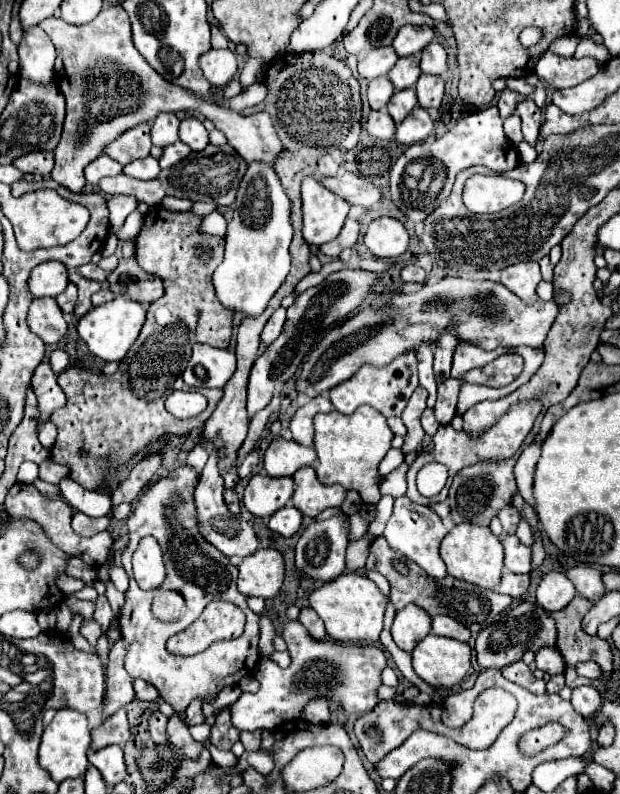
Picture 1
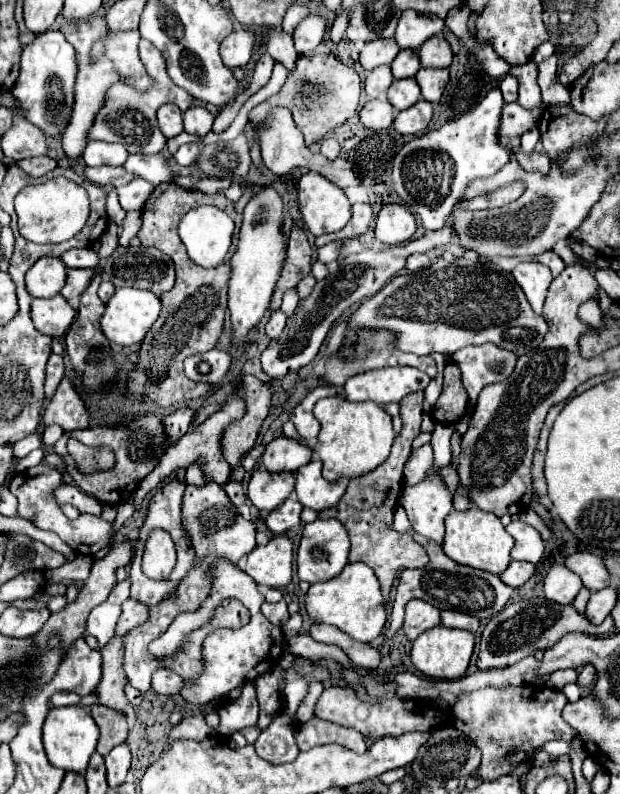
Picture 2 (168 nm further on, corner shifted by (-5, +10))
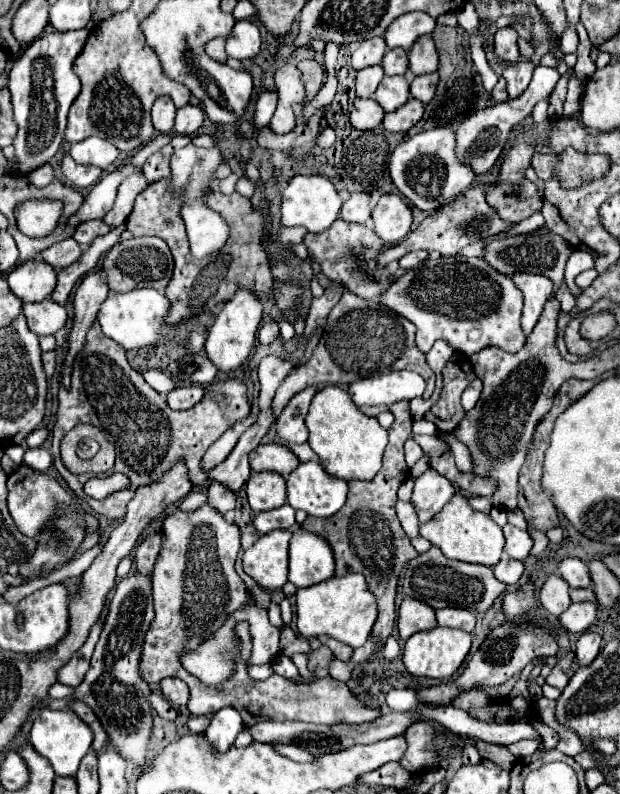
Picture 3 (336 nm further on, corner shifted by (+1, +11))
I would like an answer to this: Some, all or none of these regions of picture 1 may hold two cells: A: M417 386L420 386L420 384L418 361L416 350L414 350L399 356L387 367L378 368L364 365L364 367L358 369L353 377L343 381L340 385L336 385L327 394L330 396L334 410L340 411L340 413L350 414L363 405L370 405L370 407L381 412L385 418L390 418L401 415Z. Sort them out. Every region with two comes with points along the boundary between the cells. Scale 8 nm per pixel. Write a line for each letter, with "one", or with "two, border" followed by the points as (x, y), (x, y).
A: one

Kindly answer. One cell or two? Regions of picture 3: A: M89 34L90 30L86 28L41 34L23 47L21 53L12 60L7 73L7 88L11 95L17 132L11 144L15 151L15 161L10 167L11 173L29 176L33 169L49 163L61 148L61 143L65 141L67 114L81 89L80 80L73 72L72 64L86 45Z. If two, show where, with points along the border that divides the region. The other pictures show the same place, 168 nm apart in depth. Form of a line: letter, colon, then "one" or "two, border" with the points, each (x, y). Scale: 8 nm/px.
A: one

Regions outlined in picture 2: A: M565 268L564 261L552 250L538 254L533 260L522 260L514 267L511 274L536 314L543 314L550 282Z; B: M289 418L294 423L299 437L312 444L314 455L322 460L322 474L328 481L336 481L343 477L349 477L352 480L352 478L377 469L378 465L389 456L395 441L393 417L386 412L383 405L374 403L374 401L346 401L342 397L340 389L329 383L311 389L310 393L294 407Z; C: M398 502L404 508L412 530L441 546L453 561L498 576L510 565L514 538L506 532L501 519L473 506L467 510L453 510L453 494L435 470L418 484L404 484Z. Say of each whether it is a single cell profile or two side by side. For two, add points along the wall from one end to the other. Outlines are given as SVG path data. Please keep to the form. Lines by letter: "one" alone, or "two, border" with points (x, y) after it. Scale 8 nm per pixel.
A: two, border (534, 259), (541, 262), (553, 277)
B: two, border (340, 395), (321, 398), (313, 407), (312, 412), (320, 427), (314, 441), (311, 443)
C: two, border (452, 509), (444, 518), (442, 545)

